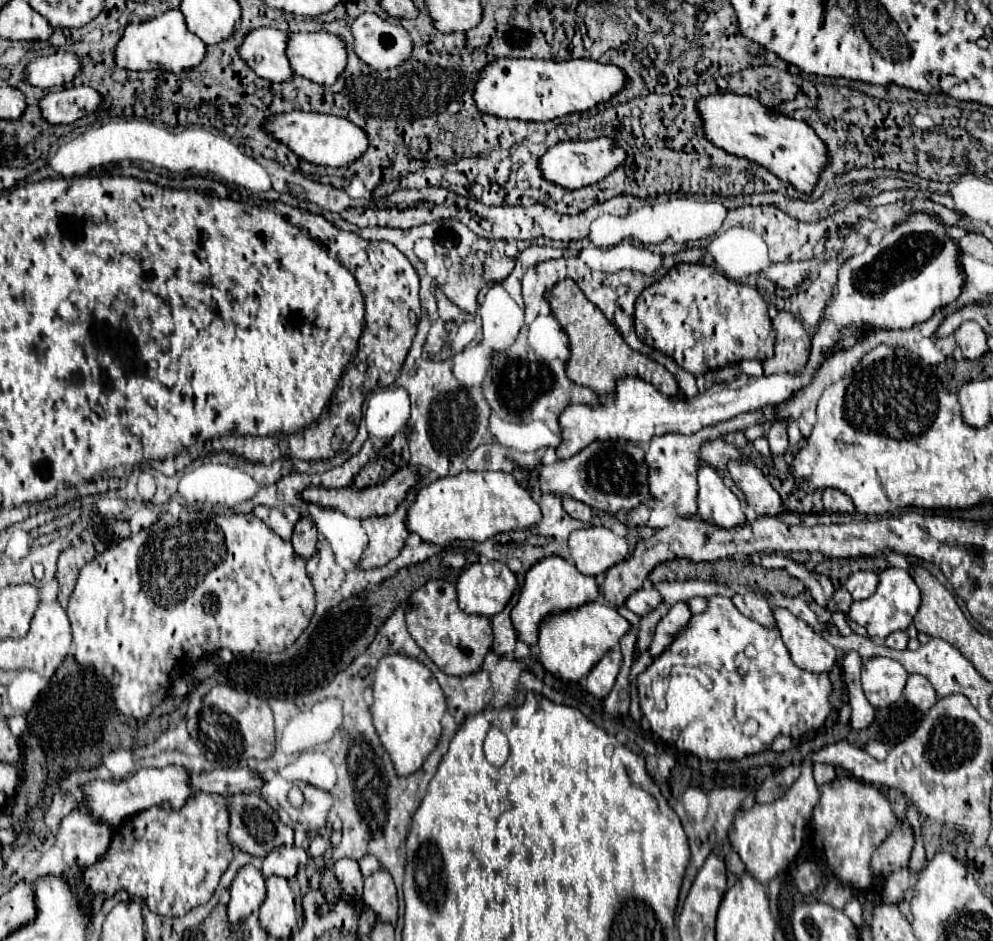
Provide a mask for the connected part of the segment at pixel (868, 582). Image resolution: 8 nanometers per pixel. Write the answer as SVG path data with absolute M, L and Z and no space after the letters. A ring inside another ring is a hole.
M872 571L852 573L852 575L848 577L848 581L844 583L844 587L850 591L850 595L852 595L854 601L868 599L870 595L874 595L874 591L876 591L876 587L878 587L878 575L872 573Z

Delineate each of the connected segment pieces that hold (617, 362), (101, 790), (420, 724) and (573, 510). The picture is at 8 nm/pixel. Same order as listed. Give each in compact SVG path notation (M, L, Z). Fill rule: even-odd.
M574 279L558 281L558 285L548 293L548 301L552 305L556 319L570 337L570 361L566 363L566 373L576 385L590 387L598 395L610 395L612 391L616 391L616 379L640 377L644 381L648 379L648 383L652 383L662 395L680 393L674 375L660 363L646 359L638 351L630 349L622 339L622 335L618 333L618 329L602 315L602 311L592 301L586 299L586 295L580 291ZM646 363L648 363L648 377L644 377Z
M168 765L162 769L140 769L132 777L114 783L114 781L102 781L96 779L84 787L84 807L104 823L108 823L112 829L118 827L126 817L146 811L150 807L164 807L164 809L180 809L184 803L192 797L192 785L190 785L190 773L186 767L180 765Z
M400 653L384 655L378 661L372 687L374 703L370 709L380 741L386 747L396 773L410 775L422 767L442 735L440 721L446 711L444 693L424 663Z
M564 499L562 501L562 505L564 505L564 511L568 513L568 515L572 515L574 519L580 519L580 521L590 521L592 519L592 507L588 507L586 503L580 503L580 501L576 501L576 499Z

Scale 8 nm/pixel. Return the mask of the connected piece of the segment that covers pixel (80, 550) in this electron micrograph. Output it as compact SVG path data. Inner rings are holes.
M82 543L78 547L70 547L66 551L62 551L60 559L58 559L58 573L56 573L56 579L60 583L60 595L58 595L58 601L62 607L68 605L68 599L74 591L74 585L76 585L76 579L78 579L78 573L80 569L90 563L94 559L96 551L90 543Z

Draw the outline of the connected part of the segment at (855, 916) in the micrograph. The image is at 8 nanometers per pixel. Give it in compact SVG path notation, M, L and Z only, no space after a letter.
M858 897L848 899L848 903L844 905L844 913L852 919L854 925L862 925L862 905L858 903Z

